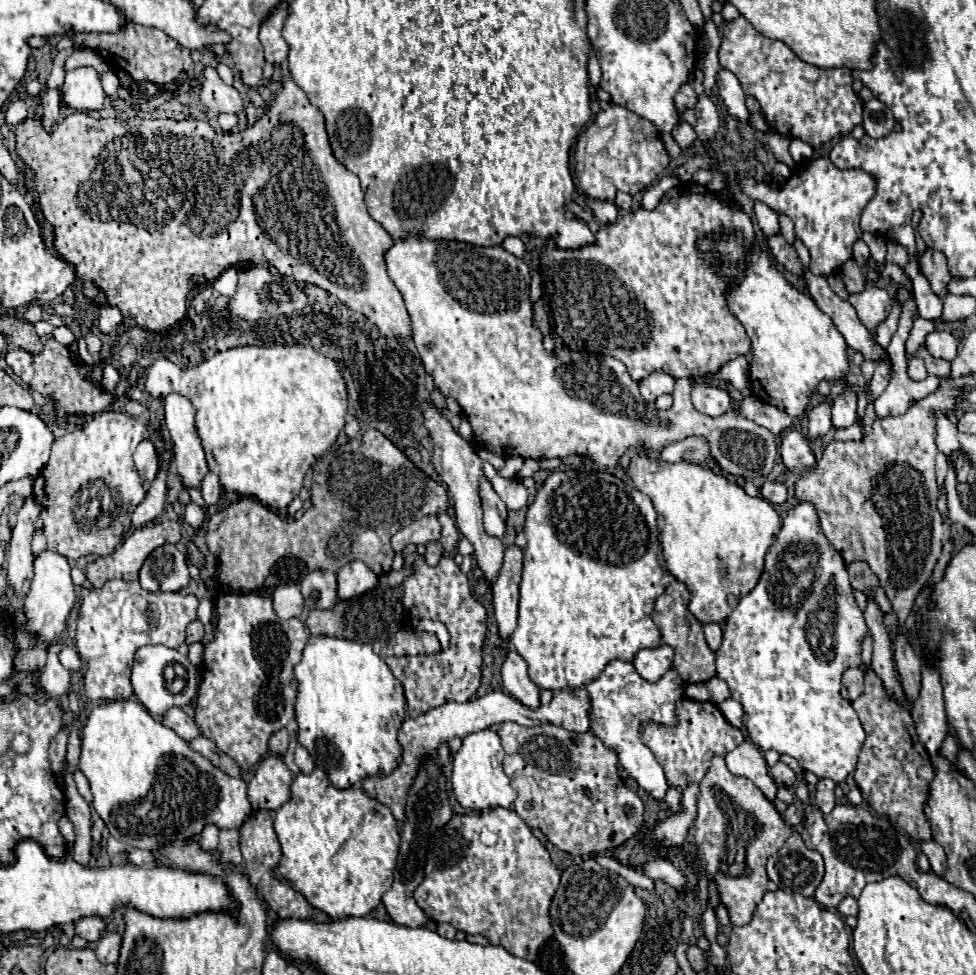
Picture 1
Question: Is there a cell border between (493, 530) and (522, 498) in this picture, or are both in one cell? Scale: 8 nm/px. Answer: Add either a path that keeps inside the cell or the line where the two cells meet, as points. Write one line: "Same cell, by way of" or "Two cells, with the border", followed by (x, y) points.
Two cells, with the border (483, 475), (492, 483), (496, 494), (500, 496), (509, 510)

